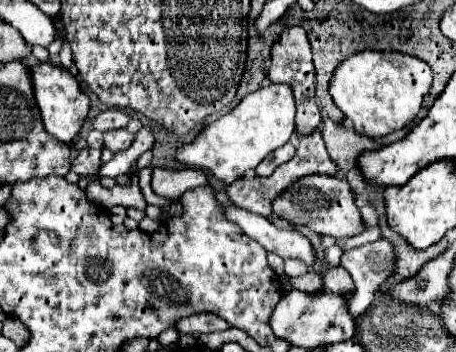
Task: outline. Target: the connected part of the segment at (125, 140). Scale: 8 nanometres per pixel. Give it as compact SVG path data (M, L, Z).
M123 128L123 130L113 130L113 132L105 132L103 146L105 146L107 150L111 150L113 154L117 154L117 152L121 152L121 150L127 150L127 148L131 146L133 138L135 138L135 134L127 132L125 128Z

